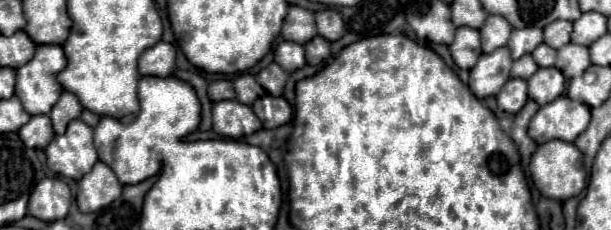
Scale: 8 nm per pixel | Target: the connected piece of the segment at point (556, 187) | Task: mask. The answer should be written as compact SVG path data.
M548 141L536 149L536 153L530 159L530 177L536 189L542 193L542 197L556 199L556 201L566 201L570 197L580 195L580 191L586 187L586 171L582 163L582 153L574 143L566 141Z

